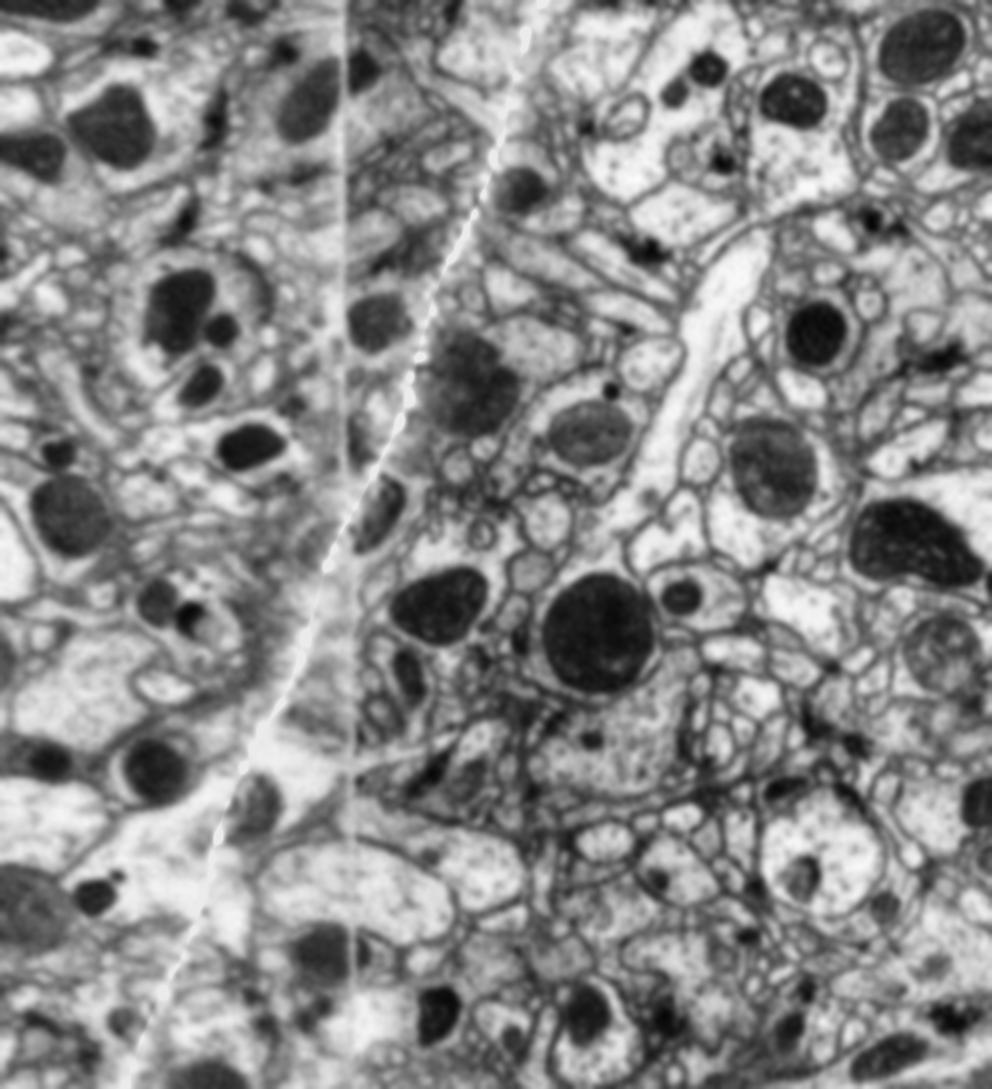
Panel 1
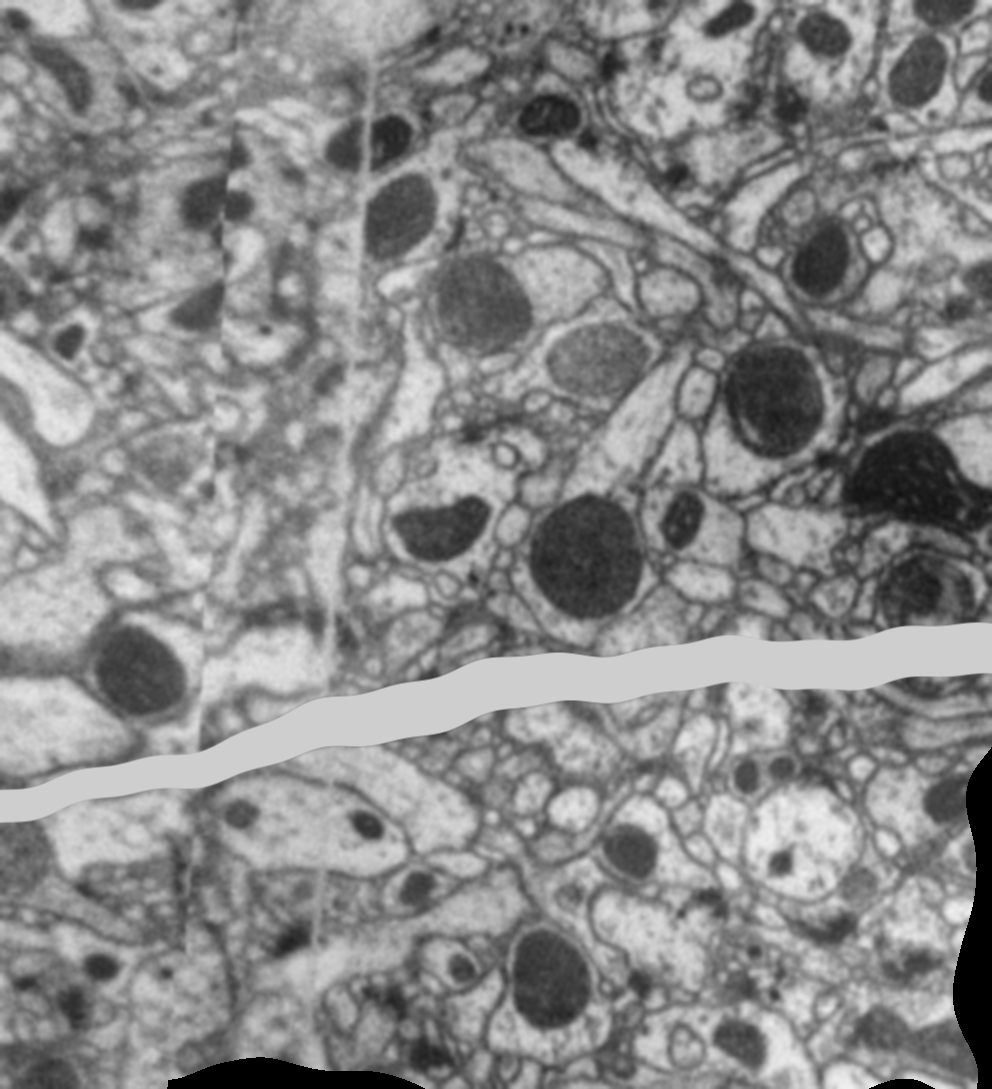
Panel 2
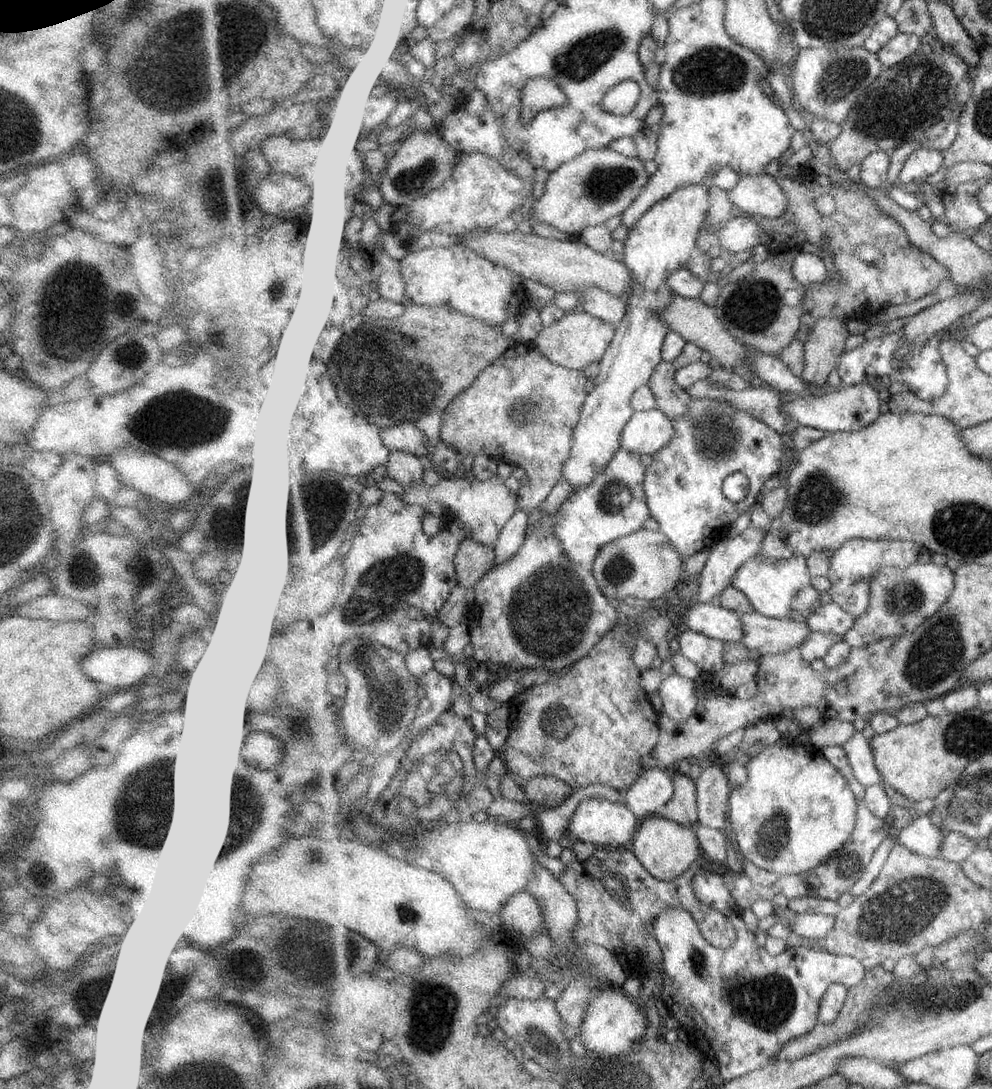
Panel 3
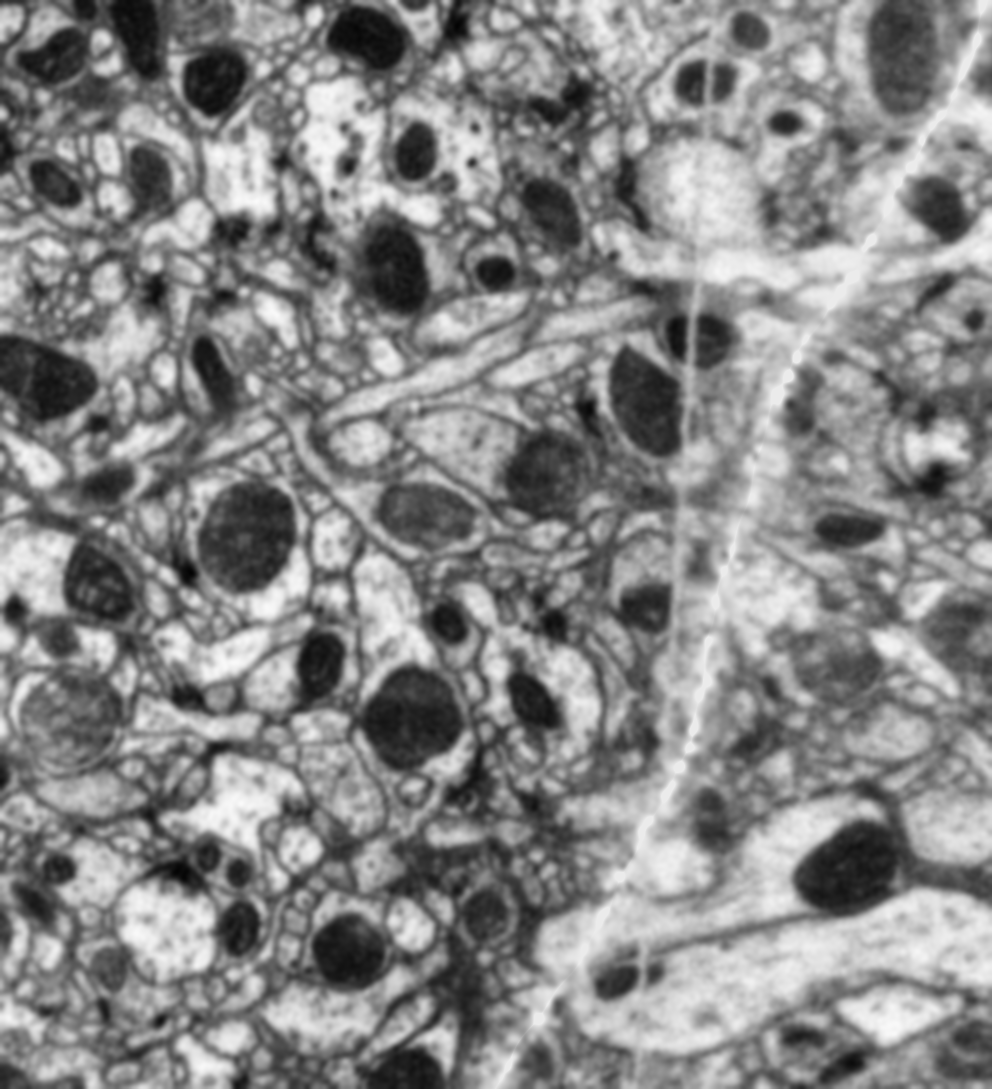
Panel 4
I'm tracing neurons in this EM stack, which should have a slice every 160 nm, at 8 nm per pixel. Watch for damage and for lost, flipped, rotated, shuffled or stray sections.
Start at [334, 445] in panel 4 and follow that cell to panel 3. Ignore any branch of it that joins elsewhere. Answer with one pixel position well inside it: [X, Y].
[580, 340]

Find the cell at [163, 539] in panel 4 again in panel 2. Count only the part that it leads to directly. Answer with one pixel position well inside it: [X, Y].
[878, 372]

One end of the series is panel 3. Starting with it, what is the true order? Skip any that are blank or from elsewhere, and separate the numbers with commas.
3, 1, 2, 4

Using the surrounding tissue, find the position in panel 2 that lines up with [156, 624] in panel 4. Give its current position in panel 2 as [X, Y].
[855, 496]

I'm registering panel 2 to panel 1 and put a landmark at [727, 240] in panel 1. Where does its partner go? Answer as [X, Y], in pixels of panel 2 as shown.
[740, 176]

